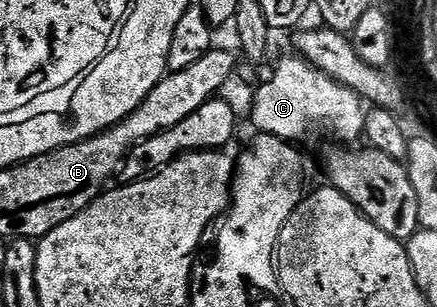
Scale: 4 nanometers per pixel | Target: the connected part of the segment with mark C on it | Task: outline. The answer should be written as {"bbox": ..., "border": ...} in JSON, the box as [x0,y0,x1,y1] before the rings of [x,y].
{"bbox":[253,54,366,142],"border":[[[296,54],[283,57],[278,62],[273,77],[253,96],[253,124],[257,127],[256,131],[266,136],[278,136],[279,139],[290,142],[303,139],[313,126],[330,132],[335,138],[333,140],[337,142],[355,142],[351,140],[357,139],[360,141],[365,135],[366,111],[366,105],[361,97],[356,96],[350,88],[335,82]]]}

